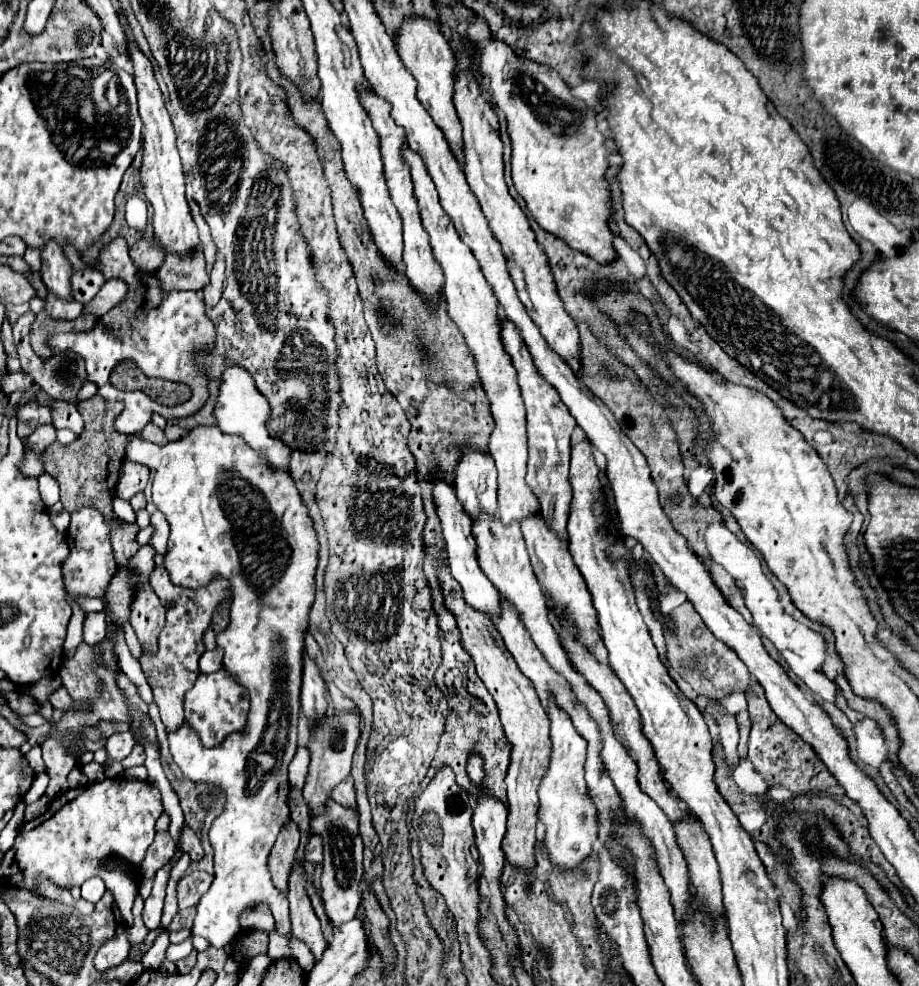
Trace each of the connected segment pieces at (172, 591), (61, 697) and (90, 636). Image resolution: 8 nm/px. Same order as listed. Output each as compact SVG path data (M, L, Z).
M156 566L150 574L150 586L166 608L166 624L158 636L158 650L154 654L142 650L138 662L154 692L154 702L160 708L160 718L166 730L174 732L184 722L184 694L194 686L200 674L198 660L206 650L202 636L212 624L216 608L230 596L230 582L226 578L216 576L204 588L183 588L170 582L164 567Z
M60 686L58 690L54 690L52 694L50 694L50 698L48 698L48 702L52 704L52 706L56 706L56 708L60 708L60 710L68 710L70 706L76 706L74 702L72 702L72 698L68 698L68 692Z
M90 612L84 622L84 642L98 644L106 636L105 612Z

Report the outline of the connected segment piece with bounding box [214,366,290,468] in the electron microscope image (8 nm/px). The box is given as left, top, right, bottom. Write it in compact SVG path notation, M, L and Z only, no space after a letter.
M228 366L224 372L224 380L220 384L220 396L214 408L214 416L218 420L220 430L228 432L228 434L240 434L256 452L264 454L274 466L288 466L288 458L290 458L290 450L288 446L282 446L280 440L272 438L266 432L266 420L270 414L270 406L266 402L266 398L256 390L252 376L240 368L240 366Z

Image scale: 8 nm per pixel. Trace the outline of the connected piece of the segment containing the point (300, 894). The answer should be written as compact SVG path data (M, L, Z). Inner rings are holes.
M294 860L292 872L288 878L288 902L290 902L290 920L292 920L292 936L308 944L316 960L326 950L326 938L320 928L320 920L316 918L310 898L306 896L306 886L308 882L308 872L300 860Z

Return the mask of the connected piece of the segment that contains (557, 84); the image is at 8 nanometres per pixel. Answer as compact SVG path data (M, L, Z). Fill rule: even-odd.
M468 18L468 40L472 38L476 38L476 50L480 54L480 72L490 78L492 102L508 120L508 134L512 140L512 182L516 192L524 198L528 212L542 230L568 242L568 246L590 256L598 264L614 262L618 256L612 246L614 234L610 230L614 210L610 184L606 180L612 148L606 146L606 136L596 128L598 112L586 106L584 100L572 96L570 86L560 78L560 74L556 74L556 70L516 58L504 42L492 42L492 38L488 38L488 26L484 26L484 22L472 22L472 18Z

